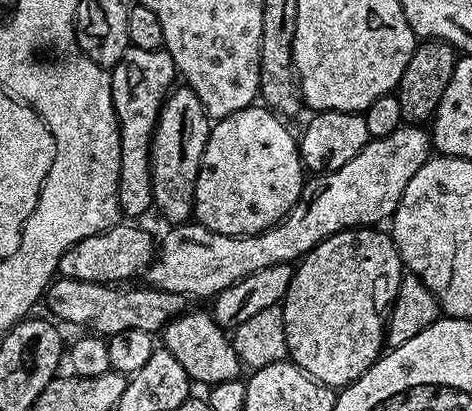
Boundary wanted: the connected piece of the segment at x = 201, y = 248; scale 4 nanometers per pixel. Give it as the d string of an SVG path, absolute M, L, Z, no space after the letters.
M405 123L400 129L391 131L391 135L370 139L367 147L363 147L363 151L359 155L355 155L355 159L351 159L351 163L339 167L339 171L310 176L302 184L301 194L293 204L293 210L280 225L274 225L272 229L265 229L250 237L232 237L231 235L219 235L200 223L174 224L170 228L173 230L162 241L160 238L155 260L147 270L148 284L163 291L184 293L189 299L193 299L193 297L212 299L227 287L231 287L231 283L235 283L255 271L263 271L263 267L296 262L311 252L323 239L340 233L342 229L380 226L382 224L380 221L388 222L392 218L403 191L407 191L407 183L411 183L411 175L415 175L415 171L419 171L419 167L423 167L423 163L429 160L430 156L430 134L420 125Z

